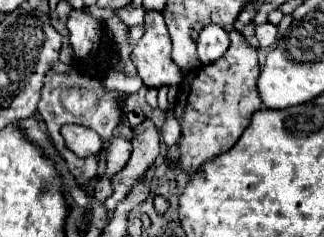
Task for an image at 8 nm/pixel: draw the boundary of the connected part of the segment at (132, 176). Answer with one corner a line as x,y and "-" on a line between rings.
146,117
140,125
132,129
132,155
126,163
126,167
112,177
112,195
106,199
108,217
118,207
120,199
132,189
132,185
148,171
148,167
154,163
154,159
160,153
160,135
150,117

